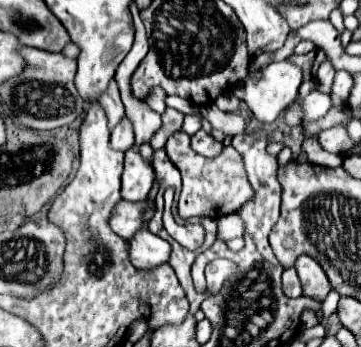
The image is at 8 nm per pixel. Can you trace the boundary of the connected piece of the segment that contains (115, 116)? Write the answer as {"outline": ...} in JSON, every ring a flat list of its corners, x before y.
{"outline":[[112,79,110,81,110,85,108,85,108,89,100,95,100,99,98,99,98,103,104,107,104,111,106,111,106,115,108,115,108,125,110,125,110,129,124,117,124,103,122,103,122,99,120,99,120,91,118,91,118,85,116,85,116,81]]}

